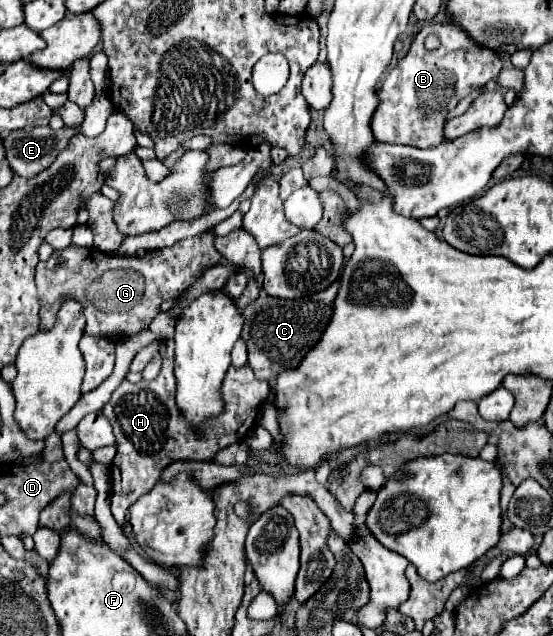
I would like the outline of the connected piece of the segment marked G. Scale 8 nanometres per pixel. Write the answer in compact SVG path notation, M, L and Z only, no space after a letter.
M198 234L194 238L186 238L176 242L170 248L152 250L144 256L118 256L118 254L106 254L96 248L78 248L68 246L66 250L56 250L50 260L38 262L36 266L36 286L40 296L40 330L50 330L56 324L56 312L62 308L64 298L74 298L84 306L86 316L86 328L84 334L92 336L106 336L106 338L132 338L146 330L150 322L156 318L158 308L164 300L174 300L178 294L182 294L196 278L200 278L200 272L204 268L210 268L212 264L222 262L220 254L212 246L214 234Z

